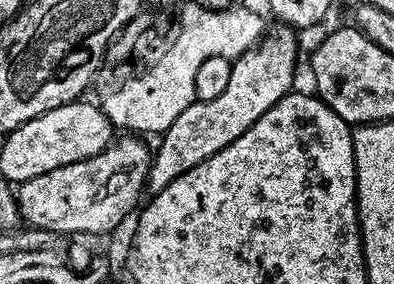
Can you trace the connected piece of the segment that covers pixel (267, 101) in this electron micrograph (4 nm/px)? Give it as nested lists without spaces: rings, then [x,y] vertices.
[[[277,24],[262,37],[256,46],[250,46],[247,52],[243,52],[238,58],[232,59],[231,81],[227,83],[220,96],[215,100],[194,100],[180,116],[175,119],[175,124],[167,128],[164,134],[160,135],[161,142],[151,154],[149,163],[149,180],[147,190],[150,195],[163,192],[171,180],[183,176],[183,172],[191,172],[195,164],[203,164],[215,152],[227,148],[267,108],[271,108],[278,100],[294,89],[293,77],[297,74],[297,38],[292,29],[284,24]]]

